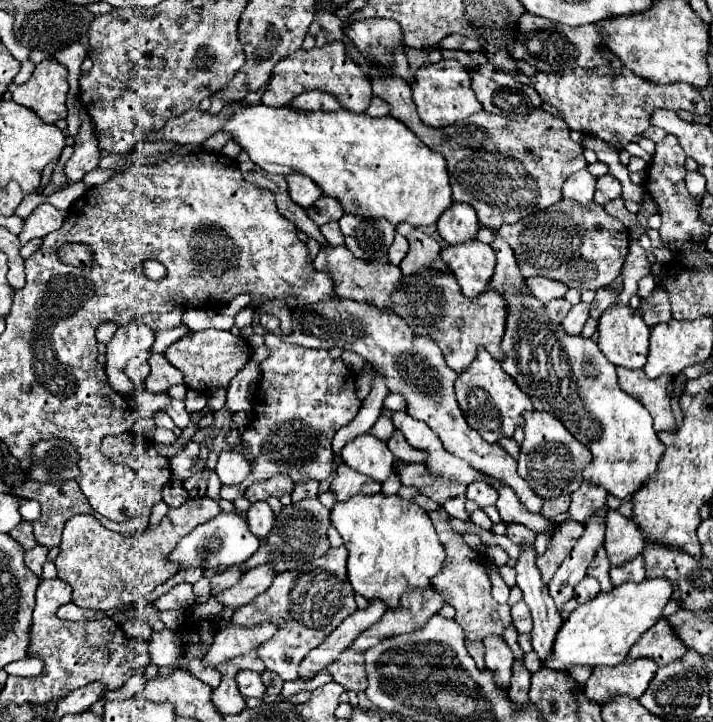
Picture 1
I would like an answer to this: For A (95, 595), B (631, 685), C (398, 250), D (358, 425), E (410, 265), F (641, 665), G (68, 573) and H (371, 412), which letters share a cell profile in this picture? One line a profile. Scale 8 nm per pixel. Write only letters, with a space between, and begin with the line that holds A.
A G
B F
C
D H
E

